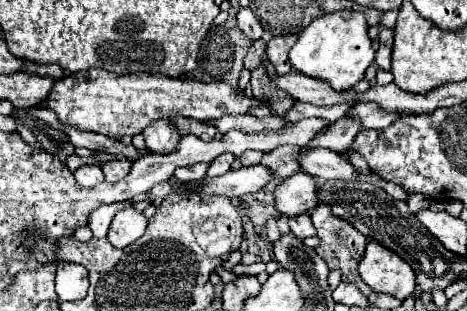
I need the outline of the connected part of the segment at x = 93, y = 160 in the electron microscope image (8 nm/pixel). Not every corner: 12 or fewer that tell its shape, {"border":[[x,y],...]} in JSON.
{"border":[[71,155],[65,162],[74,172],[85,164],[97,164],[98,157]]}

